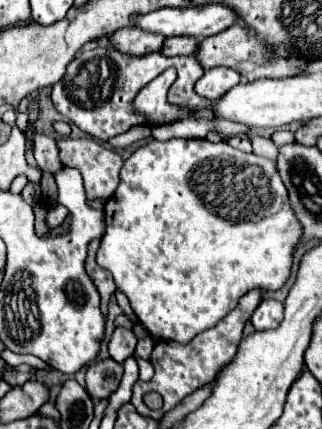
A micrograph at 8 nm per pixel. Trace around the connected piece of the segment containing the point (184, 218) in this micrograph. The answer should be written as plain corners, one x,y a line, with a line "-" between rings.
154,139
154,141
138,147
124,161
124,167
120,171
120,185
104,205
104,223
106,223
106,231
100,241
100,249
96,253
98,265
112,273
116,289
120,289
128,297
134,313
138,315
140,323
146,327
146,331
150,335
156,335
162,339
174,339
178,343
188,343
198,333
212,329
220,319
224,319
238,305
238,299
244,293
248,293
250,289
254,289
254,287
262,287
264,291
280,289
290,275
294,245
298,243
298,237
302,233
302,227
298,225
294,211
288,205
286,187
282,185
276,165
270,159
258,157
254,153
238,151
224,141
214,145
206,139
168,139
168,141

